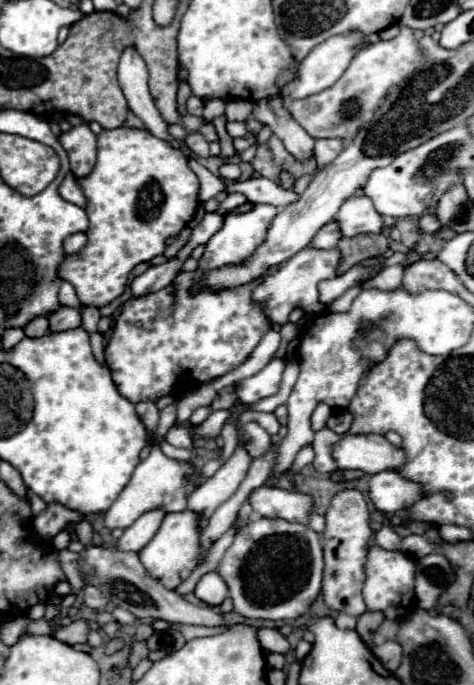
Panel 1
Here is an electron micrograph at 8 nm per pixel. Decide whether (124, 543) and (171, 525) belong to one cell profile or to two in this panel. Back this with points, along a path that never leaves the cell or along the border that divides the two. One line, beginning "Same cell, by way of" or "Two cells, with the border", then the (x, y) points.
Two cells, with the border (139, 555), (142, 548), (145, 548), (146, 544), (154, 538), (167, 513)

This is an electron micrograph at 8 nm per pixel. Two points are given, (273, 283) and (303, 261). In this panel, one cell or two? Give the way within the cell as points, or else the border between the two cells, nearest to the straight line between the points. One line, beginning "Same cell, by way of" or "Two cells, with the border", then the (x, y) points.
Same cell, by way of (292, 268)

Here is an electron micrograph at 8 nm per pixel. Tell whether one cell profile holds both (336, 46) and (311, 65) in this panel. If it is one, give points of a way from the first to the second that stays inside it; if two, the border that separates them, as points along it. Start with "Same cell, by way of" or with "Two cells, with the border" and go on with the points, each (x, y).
Same cell, by way of (323, 56)

